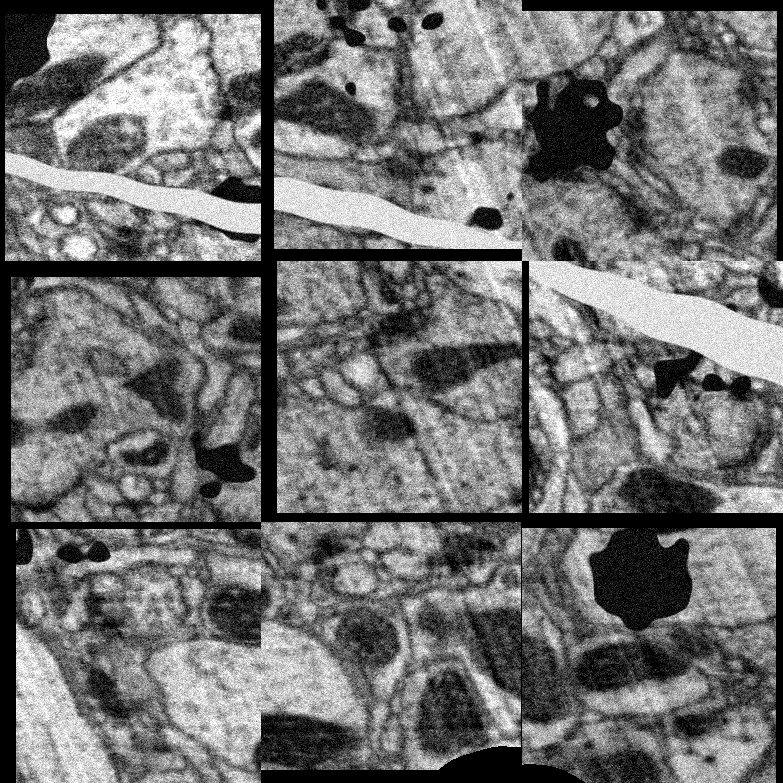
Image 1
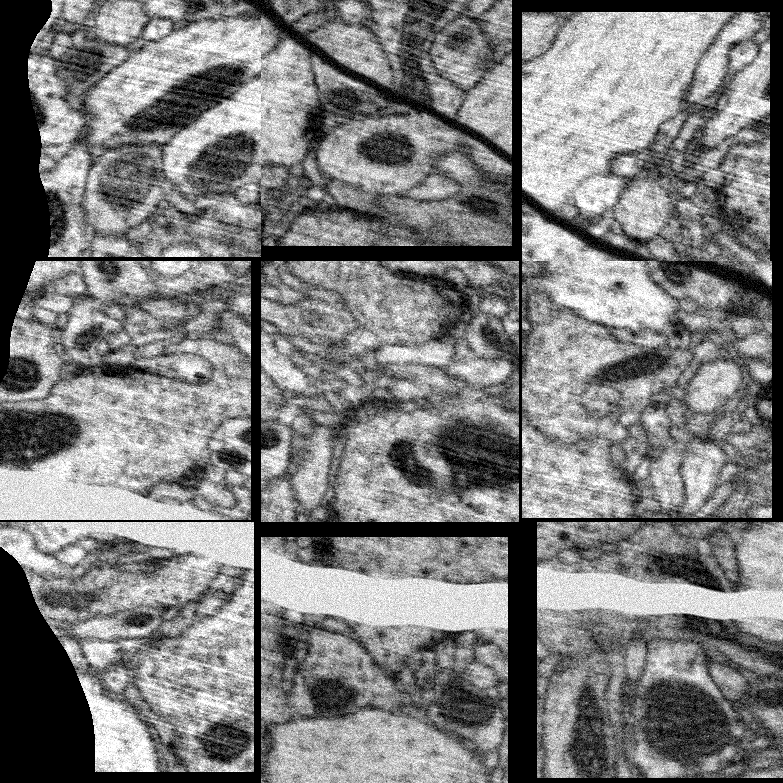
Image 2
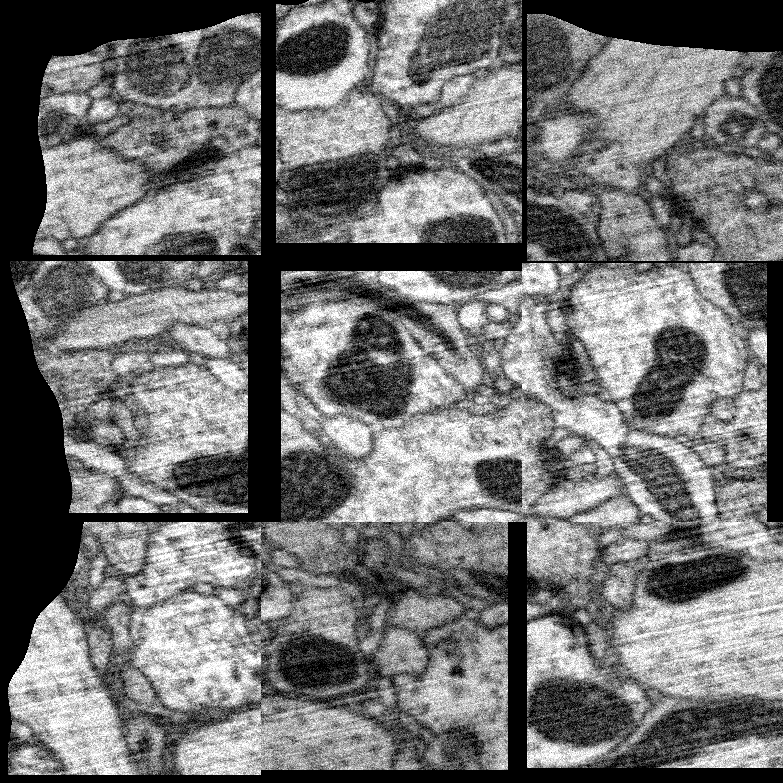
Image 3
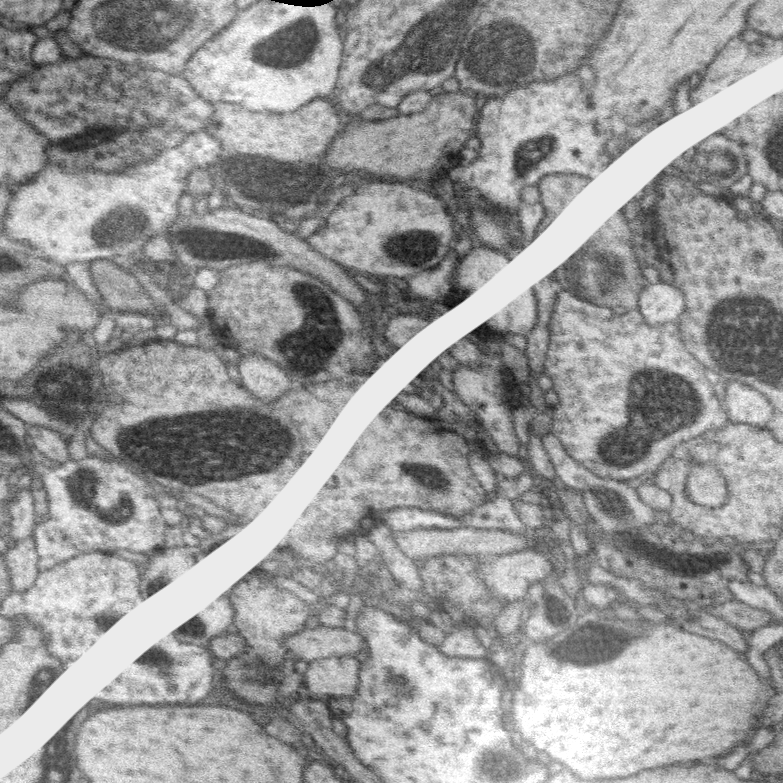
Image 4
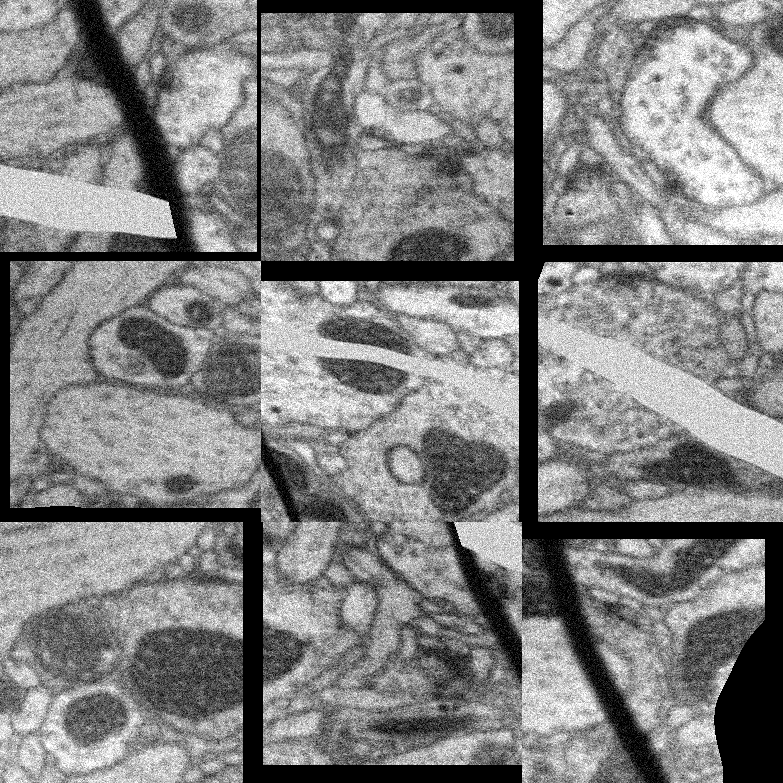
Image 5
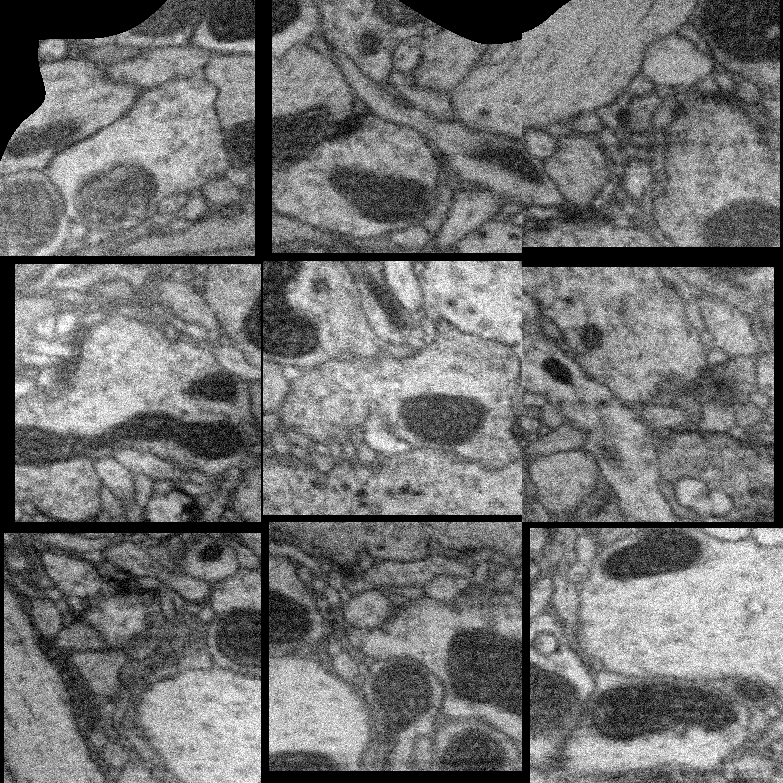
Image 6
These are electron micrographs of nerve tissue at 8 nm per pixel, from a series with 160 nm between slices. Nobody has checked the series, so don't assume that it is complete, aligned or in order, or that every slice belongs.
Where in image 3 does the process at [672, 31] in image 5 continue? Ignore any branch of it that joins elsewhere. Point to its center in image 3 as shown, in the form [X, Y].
[535, 686]

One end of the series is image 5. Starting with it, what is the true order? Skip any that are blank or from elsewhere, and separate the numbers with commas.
5, 4, 3, 6, 1, 2

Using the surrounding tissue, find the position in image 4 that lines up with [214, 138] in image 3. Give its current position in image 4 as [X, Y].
[171, 101]

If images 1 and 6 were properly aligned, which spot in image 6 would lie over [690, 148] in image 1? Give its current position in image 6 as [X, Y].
[716, 195]

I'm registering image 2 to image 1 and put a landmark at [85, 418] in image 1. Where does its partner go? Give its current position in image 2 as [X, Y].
[183, 422]

